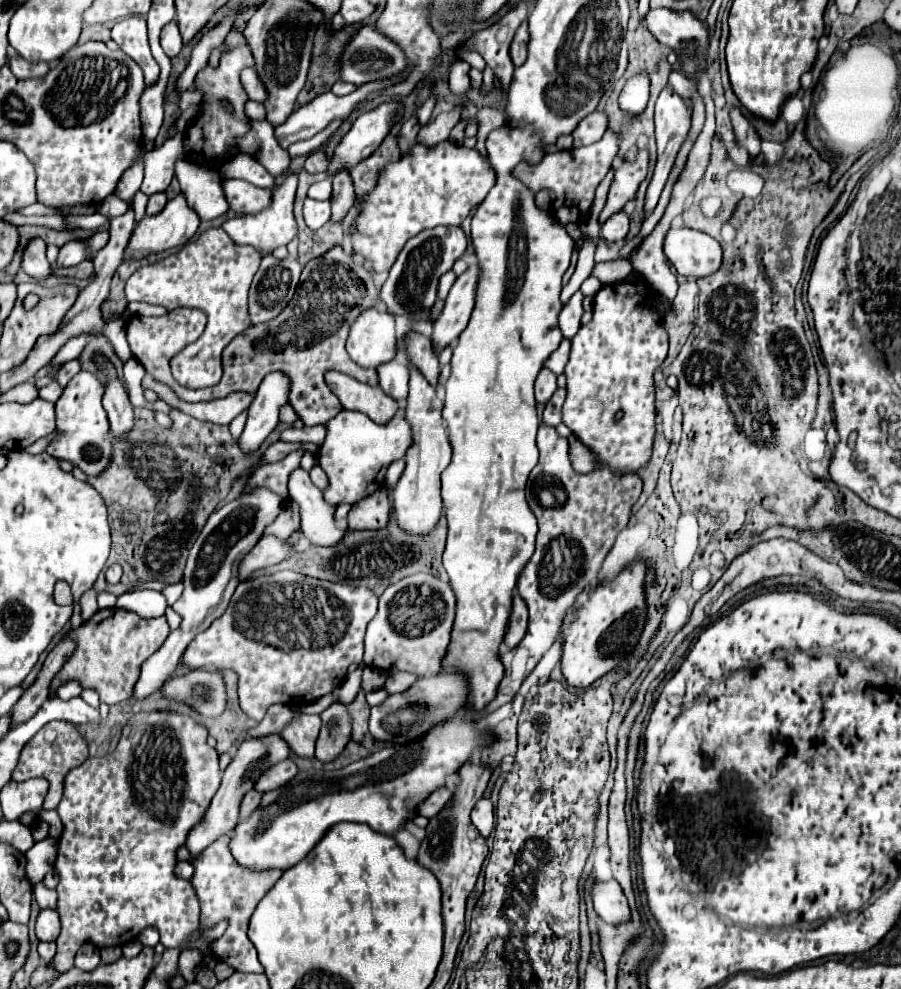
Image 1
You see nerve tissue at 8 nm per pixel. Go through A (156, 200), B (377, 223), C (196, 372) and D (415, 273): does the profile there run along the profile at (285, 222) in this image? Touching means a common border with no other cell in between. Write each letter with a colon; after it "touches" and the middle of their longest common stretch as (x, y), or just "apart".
A: apart
B: apart
C: touches (241, 245)
D: apart

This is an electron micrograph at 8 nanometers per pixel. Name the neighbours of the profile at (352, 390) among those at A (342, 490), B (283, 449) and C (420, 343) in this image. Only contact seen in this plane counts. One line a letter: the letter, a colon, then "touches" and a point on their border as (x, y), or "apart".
A: touches (370, 417)
B: apart
C: apart

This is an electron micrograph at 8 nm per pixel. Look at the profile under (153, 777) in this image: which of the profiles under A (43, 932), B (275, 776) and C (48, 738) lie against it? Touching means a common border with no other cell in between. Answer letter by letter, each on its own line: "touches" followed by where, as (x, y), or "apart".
A: touches (60, 923)
B: apart
C: touches (64, 778)

